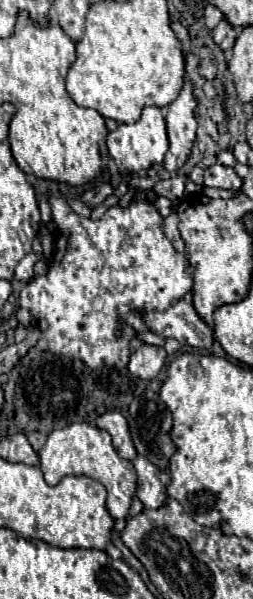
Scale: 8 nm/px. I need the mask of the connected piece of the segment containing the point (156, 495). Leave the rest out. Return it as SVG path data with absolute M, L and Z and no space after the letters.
M137 456L133 460L133 466L139 476L139 490L137 498L145 504L145 508L157 510L159 506L165 506L167 502L167 486L171 482L167 472L161 472L157 466L153 466L147 458Z

